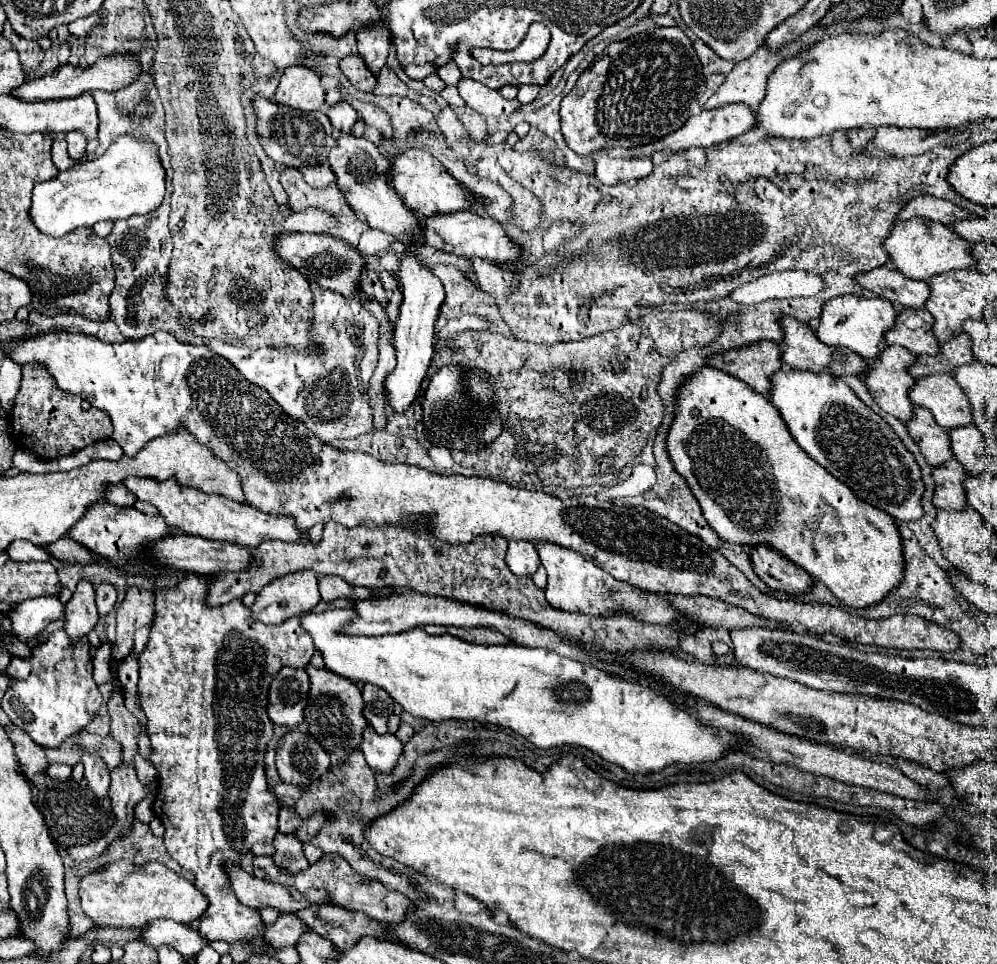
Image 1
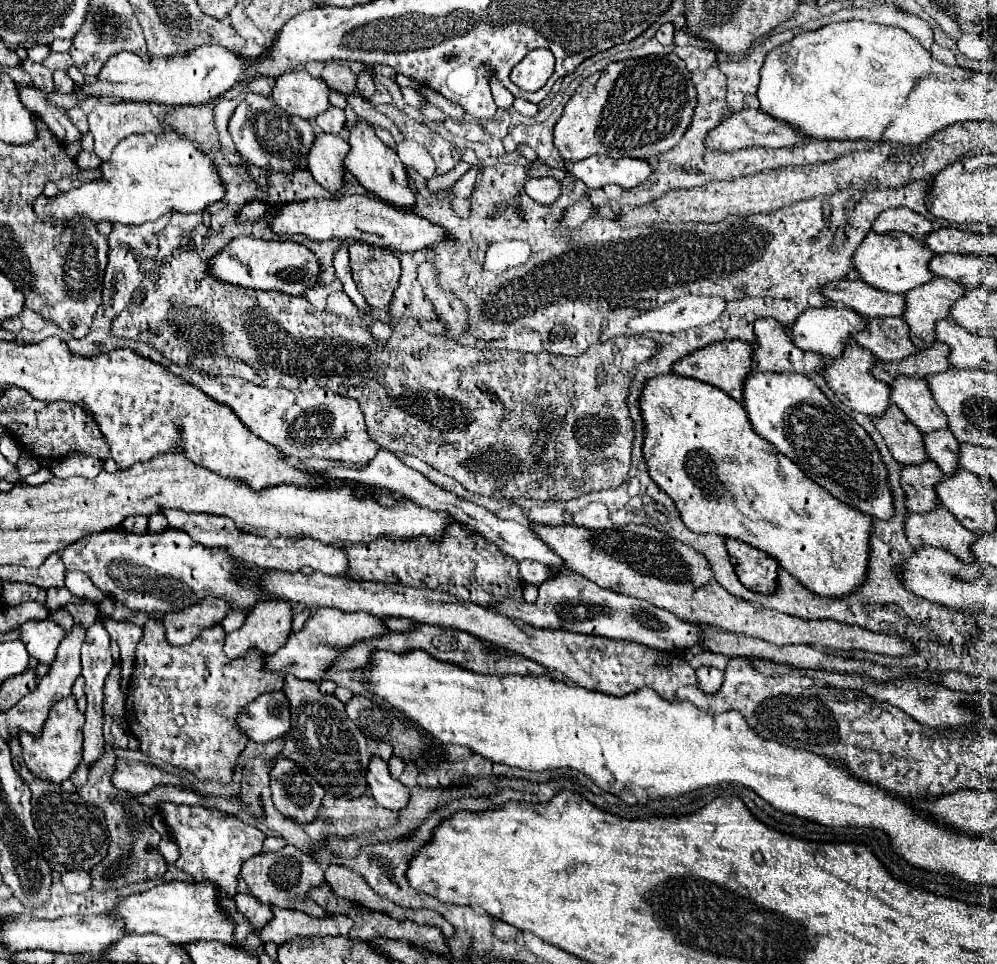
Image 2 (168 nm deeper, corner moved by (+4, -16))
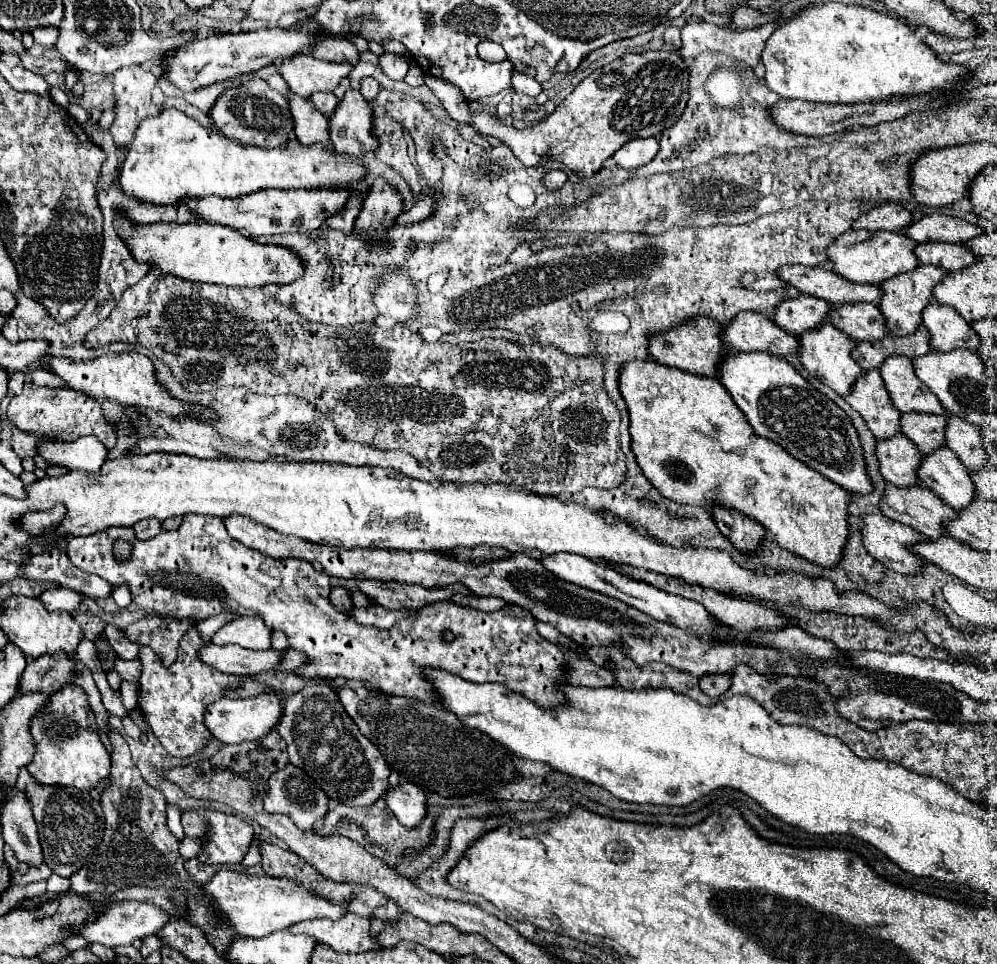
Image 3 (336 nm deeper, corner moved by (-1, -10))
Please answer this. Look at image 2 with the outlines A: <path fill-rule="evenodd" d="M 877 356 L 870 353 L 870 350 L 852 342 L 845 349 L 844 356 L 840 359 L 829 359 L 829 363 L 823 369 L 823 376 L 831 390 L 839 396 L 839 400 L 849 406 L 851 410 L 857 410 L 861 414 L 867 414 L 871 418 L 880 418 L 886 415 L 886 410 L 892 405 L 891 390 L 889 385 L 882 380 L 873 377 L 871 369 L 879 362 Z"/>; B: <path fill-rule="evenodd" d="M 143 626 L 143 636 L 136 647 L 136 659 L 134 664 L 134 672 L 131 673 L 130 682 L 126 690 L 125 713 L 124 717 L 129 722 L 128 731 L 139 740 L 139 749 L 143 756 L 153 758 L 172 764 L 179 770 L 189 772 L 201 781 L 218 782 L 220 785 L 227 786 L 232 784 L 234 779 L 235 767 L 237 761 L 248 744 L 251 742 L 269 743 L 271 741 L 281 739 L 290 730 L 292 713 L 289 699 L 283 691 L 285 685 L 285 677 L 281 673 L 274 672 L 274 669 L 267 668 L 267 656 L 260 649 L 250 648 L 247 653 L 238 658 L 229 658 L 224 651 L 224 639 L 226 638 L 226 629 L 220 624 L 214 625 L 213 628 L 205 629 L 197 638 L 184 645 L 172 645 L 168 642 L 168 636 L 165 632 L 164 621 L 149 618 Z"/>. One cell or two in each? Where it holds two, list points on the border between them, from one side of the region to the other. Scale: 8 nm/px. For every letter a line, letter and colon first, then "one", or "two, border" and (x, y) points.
A: one
B: two, border (282, 689), (261, 693), (239, 715), (239, 726), (251, 741)

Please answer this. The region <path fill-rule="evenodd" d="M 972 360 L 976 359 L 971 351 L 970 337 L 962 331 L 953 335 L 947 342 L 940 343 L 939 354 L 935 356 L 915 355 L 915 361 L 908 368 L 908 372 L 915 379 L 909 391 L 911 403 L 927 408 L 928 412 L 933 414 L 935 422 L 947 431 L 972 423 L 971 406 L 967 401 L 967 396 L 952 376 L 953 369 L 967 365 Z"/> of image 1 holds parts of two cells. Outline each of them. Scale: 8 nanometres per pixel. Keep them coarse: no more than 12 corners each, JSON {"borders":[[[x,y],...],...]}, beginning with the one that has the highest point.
{"borders":[[[965,331],[940,343],[935,356],[915,355],[916,377],[950,374],[976,360]],[[950,374],[916,377],[909,398],[947,431],[972,423]]]}

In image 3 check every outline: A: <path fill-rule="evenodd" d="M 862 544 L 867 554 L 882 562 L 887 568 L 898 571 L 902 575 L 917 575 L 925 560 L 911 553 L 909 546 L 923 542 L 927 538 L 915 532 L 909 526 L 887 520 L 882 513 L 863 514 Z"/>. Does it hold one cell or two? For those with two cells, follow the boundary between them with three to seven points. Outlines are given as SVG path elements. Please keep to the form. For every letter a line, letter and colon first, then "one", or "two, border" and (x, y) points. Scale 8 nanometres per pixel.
A: one

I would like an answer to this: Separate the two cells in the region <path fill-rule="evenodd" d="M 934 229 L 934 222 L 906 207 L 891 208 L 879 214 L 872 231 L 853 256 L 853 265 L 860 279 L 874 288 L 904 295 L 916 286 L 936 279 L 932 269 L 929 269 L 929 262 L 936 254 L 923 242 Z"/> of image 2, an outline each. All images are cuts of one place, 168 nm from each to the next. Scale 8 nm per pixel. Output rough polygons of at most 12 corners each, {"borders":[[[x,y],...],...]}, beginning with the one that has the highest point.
{"borders":[[[898,207],[879,214],[872,232],[925,240],[934,222]],[[870,232],[853,256],[860,279],[906,294],[936,279],[936,256],[902,232]]]}

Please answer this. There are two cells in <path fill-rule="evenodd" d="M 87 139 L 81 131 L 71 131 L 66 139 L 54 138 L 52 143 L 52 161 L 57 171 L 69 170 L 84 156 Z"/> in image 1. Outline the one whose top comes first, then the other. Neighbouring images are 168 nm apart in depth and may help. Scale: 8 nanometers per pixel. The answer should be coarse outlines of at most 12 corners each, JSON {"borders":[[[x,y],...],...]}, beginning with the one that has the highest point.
{"borders":[[[81,131],[66,134],[69,157],[84,156],[87,141]],[[54,138],[52,161],[57,171],[77,161],[69,157],[66,139]]]}

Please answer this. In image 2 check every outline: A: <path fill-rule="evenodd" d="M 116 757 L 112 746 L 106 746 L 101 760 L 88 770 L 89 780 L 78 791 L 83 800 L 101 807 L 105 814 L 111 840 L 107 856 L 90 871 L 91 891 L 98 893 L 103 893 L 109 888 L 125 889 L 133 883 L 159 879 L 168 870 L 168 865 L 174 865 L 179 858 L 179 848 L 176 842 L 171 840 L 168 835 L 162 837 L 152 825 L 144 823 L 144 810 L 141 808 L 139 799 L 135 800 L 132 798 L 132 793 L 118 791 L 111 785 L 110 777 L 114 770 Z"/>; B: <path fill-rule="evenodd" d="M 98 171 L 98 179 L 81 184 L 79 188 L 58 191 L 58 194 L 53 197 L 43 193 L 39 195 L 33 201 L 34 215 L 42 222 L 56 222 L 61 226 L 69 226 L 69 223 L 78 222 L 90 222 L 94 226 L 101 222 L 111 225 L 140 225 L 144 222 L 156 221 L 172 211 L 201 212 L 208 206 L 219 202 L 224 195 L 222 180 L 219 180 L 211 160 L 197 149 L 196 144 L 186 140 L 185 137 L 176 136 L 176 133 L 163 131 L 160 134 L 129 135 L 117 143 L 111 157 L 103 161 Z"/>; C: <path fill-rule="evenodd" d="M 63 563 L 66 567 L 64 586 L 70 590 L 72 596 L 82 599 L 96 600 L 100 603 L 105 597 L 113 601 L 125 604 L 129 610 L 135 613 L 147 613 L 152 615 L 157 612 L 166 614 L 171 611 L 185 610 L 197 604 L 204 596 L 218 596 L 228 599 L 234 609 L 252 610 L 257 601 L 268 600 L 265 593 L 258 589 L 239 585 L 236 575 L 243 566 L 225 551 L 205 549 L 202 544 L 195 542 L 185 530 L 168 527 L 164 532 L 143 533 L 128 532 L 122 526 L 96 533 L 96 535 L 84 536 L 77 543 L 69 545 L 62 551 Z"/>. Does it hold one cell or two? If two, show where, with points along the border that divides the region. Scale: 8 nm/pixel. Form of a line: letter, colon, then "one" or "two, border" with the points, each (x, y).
A: two, border (162, 837), (158, 841), (156, 849), (168, 864)
B: one
C: two, border (66, 571), (81, 571), (106, 596)

